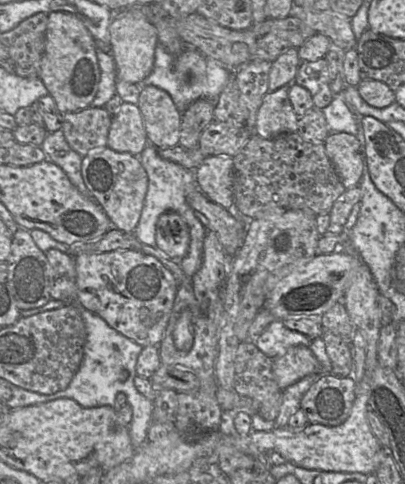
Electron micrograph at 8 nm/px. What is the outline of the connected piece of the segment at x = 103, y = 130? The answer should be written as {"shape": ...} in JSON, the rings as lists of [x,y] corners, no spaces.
{"shape":[[[103,107],[64,113],[62,131],[71,149],[81,157],[107,146],[112,115]]]}

